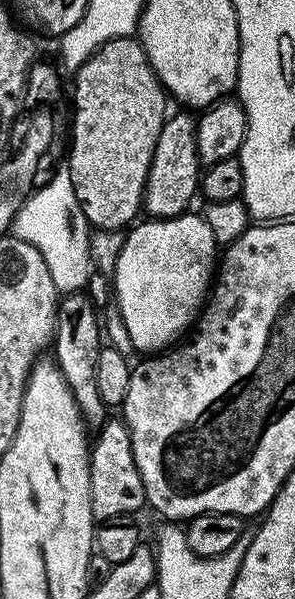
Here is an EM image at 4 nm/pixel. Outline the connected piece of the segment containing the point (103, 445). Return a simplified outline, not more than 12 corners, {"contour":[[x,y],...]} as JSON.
{"contour":[[122,418],[89,447],[96,520],[134,516],[147,494]]}

